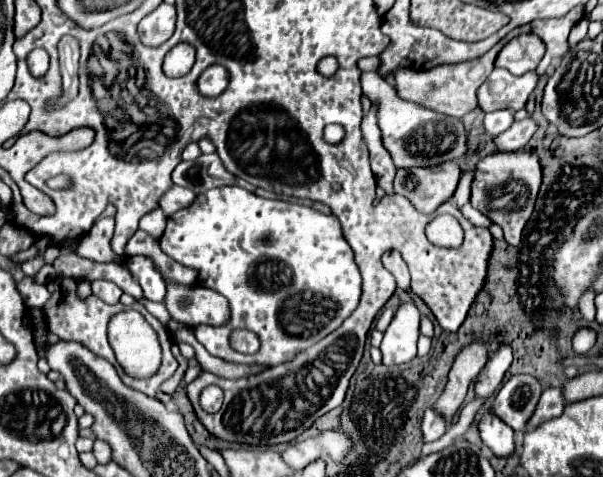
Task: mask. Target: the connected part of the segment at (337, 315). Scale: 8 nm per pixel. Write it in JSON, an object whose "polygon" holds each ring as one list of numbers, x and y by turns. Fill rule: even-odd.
{"polygon":[[239,186,213,188,197,194,191,206,181,208,167,218,167,228,159,238,159,244,175,262,199,270,197,284,213,288,229,300,229,322,223,326,198,325,195,328,195,338,207,348,207,352,225,362,257,364,263,368,289,362,299,352,337,330,359,304,361,274,353,260,353,250,343,238,339,220,333,214,325,216,309,206,261,198],[233,328,247,328,259,336,261,350,251,356,251,362,245,362,245,354,231,350,227,344]]}

